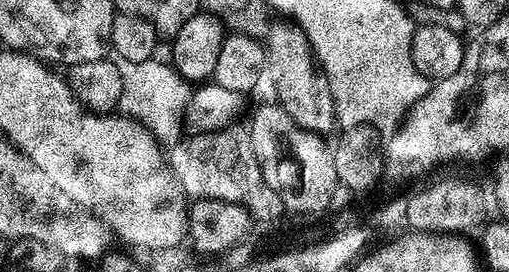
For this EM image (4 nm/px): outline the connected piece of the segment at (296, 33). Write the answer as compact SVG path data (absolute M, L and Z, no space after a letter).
M292 20L274 21L265 34L265 69L267 78L273 81L273 90L277 93L276 105L282 106L304 130L314 130L316 134L329 136L334 133L335 115L331 84L327 82L325 71L322 70L317 57L313 55L307 36Z

